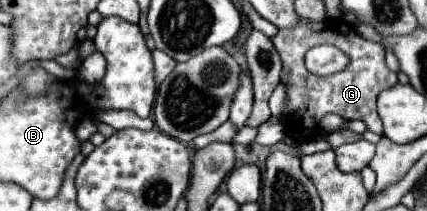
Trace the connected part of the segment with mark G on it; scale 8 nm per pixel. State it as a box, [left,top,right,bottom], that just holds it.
[273,19,397,137]

